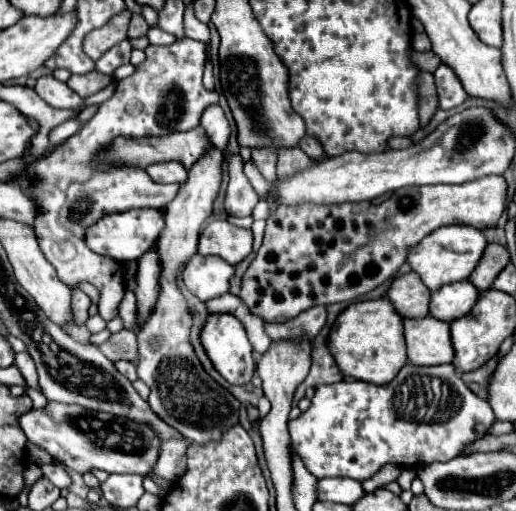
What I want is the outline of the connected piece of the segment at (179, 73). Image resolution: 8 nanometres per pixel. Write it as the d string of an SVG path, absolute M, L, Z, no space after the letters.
M176 39L172 45L146 47L146 59L136 65L134 73L118 81L116 93L100 105L96 115L66 143L54 147L36 165L36 181L30 195L38 201L40 217L34 223L36 239L40 251L54 265L62 283L72 287L72 277L76 281L88 281L100 291L100 317L110 321L118 315L118 303L124 295L124 267L94 251L88 251L82 237L88 225L96 223L106 213L128 211L132 207L166 207L180 185L160 185L154 183L146 171L134 167L92 169L90 159L106 147L118 135L144 137L144 135L164 135L172 131L188 131L198 127L202 111L218 103L214 91L206 91L202 85L202 73L206 65L206 43L194 39Z

